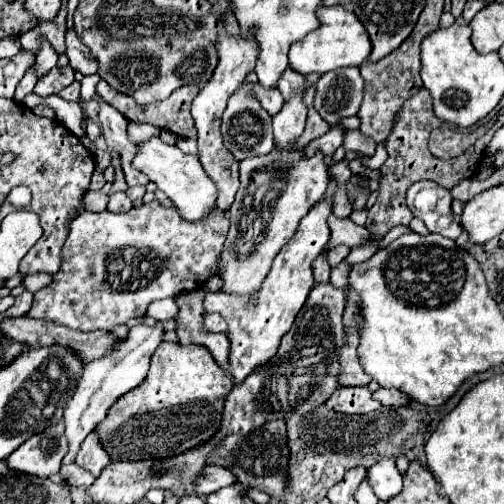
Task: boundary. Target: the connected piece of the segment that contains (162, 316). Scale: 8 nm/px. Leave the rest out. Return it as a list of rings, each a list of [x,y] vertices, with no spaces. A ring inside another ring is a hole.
[[[173,297],[162,300],[156,300],[148,305],[146,309],[146,317],[154,317],[156,321],[166,321],[166,319],[174,319],[178,313],[178,307]]]

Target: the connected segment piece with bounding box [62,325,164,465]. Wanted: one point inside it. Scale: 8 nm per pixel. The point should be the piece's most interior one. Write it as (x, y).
(103, 381)

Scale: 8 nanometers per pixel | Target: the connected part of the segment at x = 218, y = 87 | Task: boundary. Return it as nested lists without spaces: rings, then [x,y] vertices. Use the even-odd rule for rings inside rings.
[[[220,19],[220,43],[218,43],[218,53],[220,53],[220,63],[208,81],[208,85],[198,93],[198,97],[192,101],[192,119],[194,127],[198,131],[198,157],[212,181],[218,185],[220,195],[218,195],[218,209],[228,211],[230,205],[234,203],[236,191],[238,191],[238,161],[224,149],[222,145],[222,135],[220,135],[220,117],[224,113],[224,105],[228,103],[228,97],[240,87],[240,83],[246,81],[248,73],[256,65],[256,43],[248,41],[244,37],[230,37],[226,35],[224,21]]]

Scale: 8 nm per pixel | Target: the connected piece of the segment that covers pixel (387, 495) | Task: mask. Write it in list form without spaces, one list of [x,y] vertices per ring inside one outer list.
[[[382,457],[376,465],[372,465],[368,469],[368,479],[376,497],[384,503],[394,499],[402,491],[402,475],[396,469],[396,463],[392,459]]]

